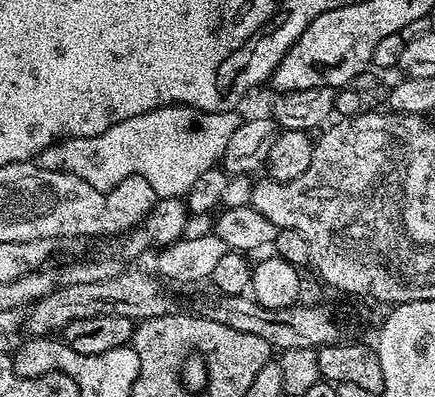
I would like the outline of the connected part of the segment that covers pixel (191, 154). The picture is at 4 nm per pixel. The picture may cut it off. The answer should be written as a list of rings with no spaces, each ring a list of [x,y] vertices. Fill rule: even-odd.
[[[169,106],[112,124],[97,136],[73,136],[40,153],[41,168],[69,172],[95,188],[116,188],[127,176],[141,176],[154,186],[157,197],[188,193],[206,170],[223,161],[227,143],[242,123],[239,111],[204,112],[201,108]]]

